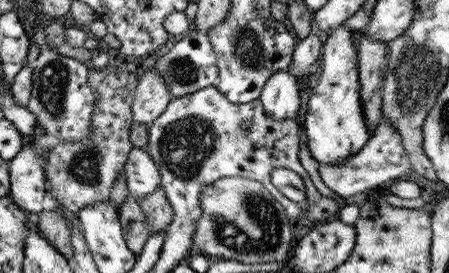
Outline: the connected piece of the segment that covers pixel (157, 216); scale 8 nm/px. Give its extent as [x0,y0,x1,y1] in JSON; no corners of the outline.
[140,187,174,234]

